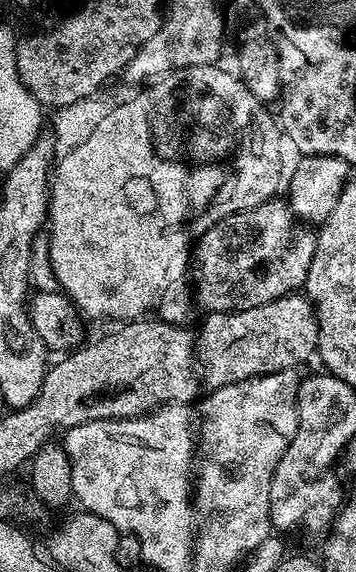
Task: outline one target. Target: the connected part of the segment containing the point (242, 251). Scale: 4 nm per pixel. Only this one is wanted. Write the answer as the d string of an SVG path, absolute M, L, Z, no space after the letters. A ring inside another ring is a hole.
M268 199L253 209L226 215L198 236L200 239L193 249L189 267L190 281L172 278L164 287L157 300L158 318L165 323L192 326L219 312L257 308L281 296L294 294L306 284L316 247L315 236L306 224L299 222L291 208L281 199Z

